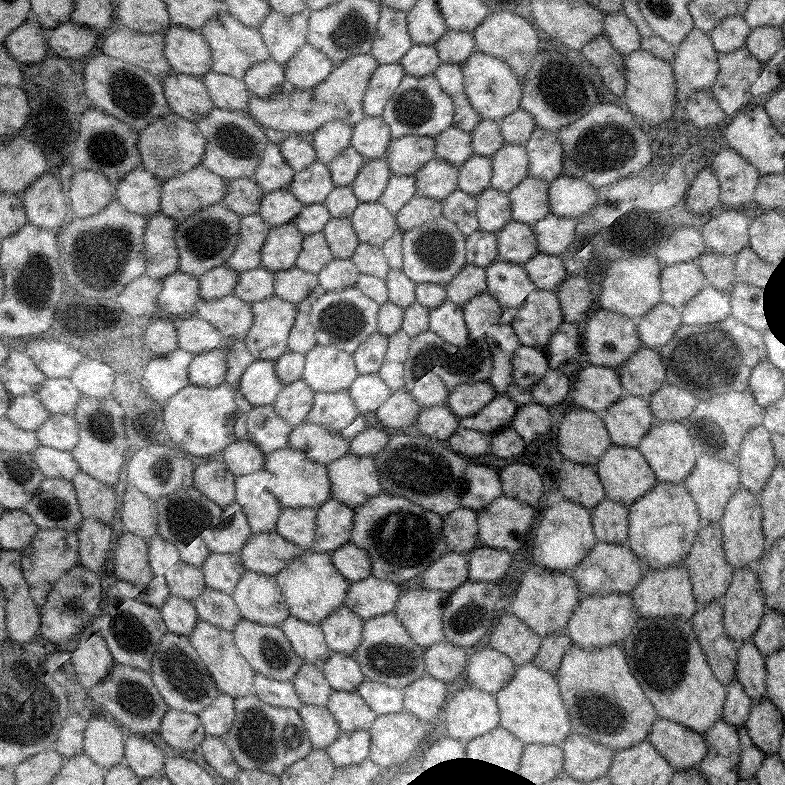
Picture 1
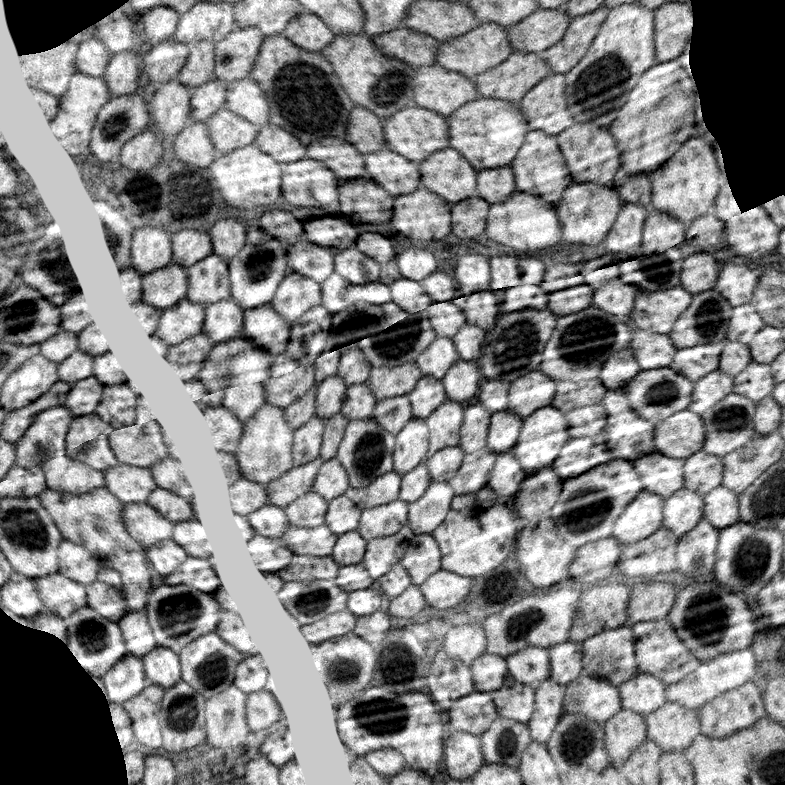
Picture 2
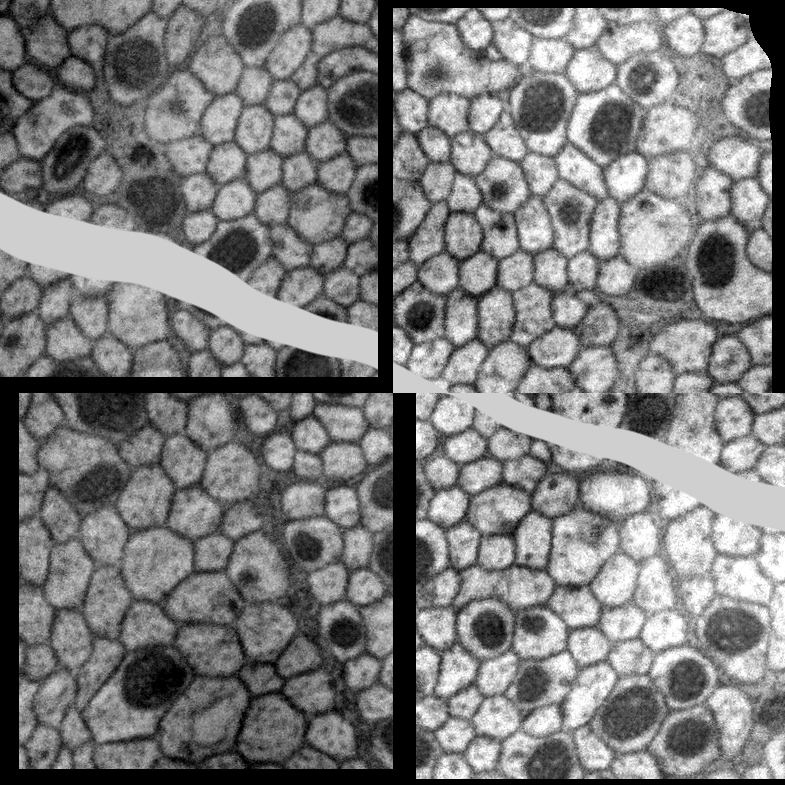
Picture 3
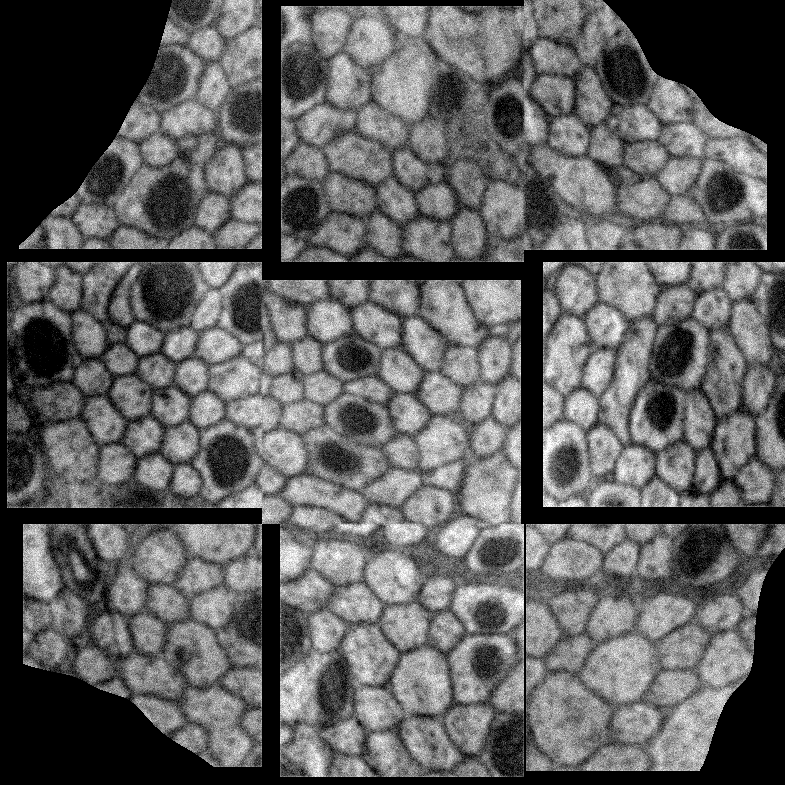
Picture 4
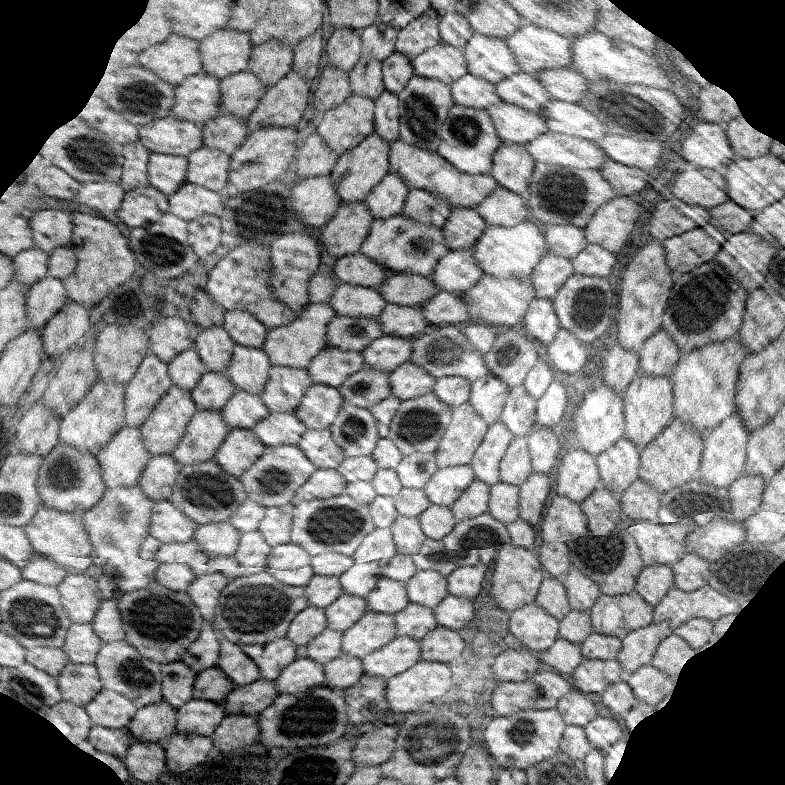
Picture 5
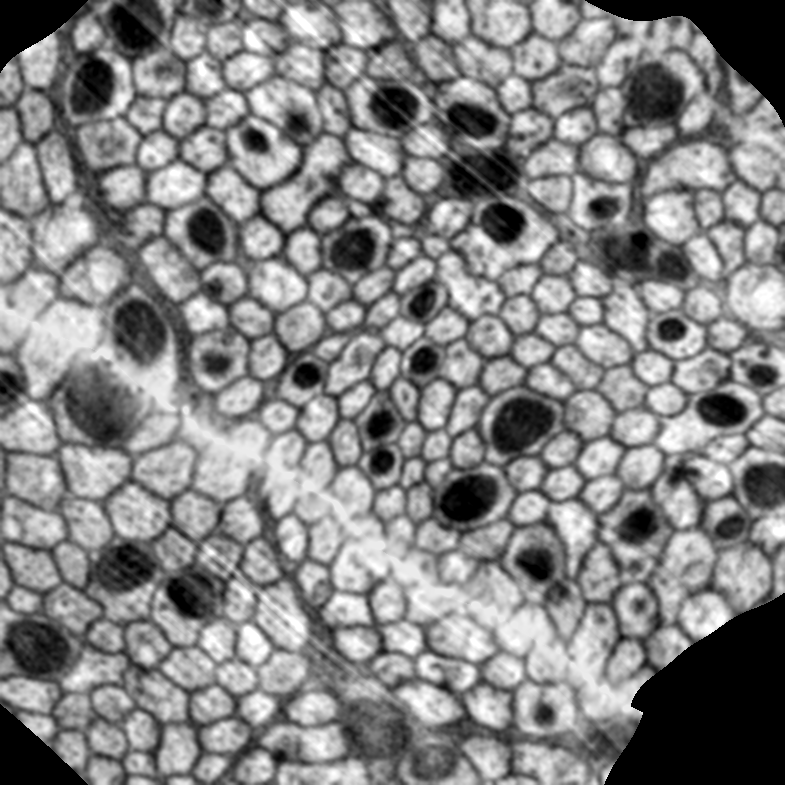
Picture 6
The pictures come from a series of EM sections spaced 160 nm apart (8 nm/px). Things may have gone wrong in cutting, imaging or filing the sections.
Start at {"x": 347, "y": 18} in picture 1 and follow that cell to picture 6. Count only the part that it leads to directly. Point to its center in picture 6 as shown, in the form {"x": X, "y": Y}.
{"x": 684, "y": 563}

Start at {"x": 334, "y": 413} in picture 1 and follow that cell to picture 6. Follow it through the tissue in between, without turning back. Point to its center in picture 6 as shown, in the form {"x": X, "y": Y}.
{"x": 402, "y": 336}

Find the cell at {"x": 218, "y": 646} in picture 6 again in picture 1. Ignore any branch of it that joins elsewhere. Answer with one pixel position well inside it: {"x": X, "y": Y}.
{"x": 711, "y": 307}

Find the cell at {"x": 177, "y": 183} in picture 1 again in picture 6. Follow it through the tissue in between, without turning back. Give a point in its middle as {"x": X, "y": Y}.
{"x": 651, "y": 367}

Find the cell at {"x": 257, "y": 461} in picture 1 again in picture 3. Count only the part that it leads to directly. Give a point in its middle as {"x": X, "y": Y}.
{"x": 524, "y": 472}

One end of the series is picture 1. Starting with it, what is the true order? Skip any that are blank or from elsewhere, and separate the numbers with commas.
1, 2, 3, 4, 5, 6

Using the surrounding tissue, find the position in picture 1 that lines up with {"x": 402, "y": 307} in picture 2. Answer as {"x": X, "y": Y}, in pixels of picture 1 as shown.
{"x": 486, "y": 405}

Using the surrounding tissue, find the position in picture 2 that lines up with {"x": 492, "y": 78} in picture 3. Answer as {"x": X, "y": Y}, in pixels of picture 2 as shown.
{"x": 137, "y": 573}

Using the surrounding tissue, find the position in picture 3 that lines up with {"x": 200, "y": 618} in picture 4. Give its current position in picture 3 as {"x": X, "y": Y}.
{"x": 52, "y": 345}

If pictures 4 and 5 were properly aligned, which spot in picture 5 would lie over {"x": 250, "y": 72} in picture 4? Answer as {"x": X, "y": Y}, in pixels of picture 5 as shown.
{"x": 70, "y": 538}

